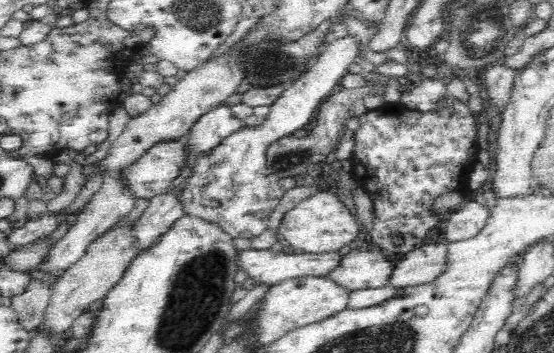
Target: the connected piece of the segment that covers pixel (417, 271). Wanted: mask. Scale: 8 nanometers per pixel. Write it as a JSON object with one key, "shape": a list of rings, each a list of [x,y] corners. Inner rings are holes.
{"shape":[[[438,241],[424,242],[419,248],[410,250],[397,263],[397,269],[390,277],[390,285],[393,287],[411,286],[412,284],[419,284],[433,280],[446,265],[445,253],[447,247],[444,243]]]}

